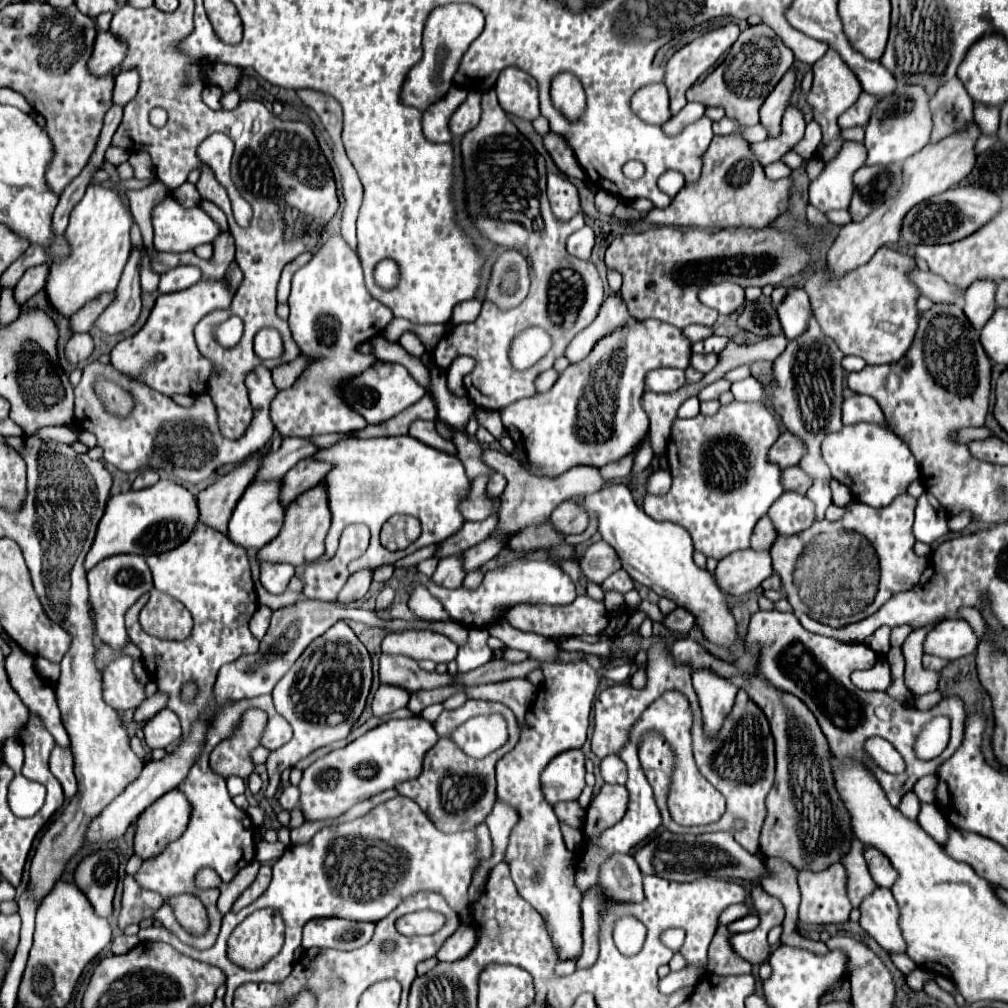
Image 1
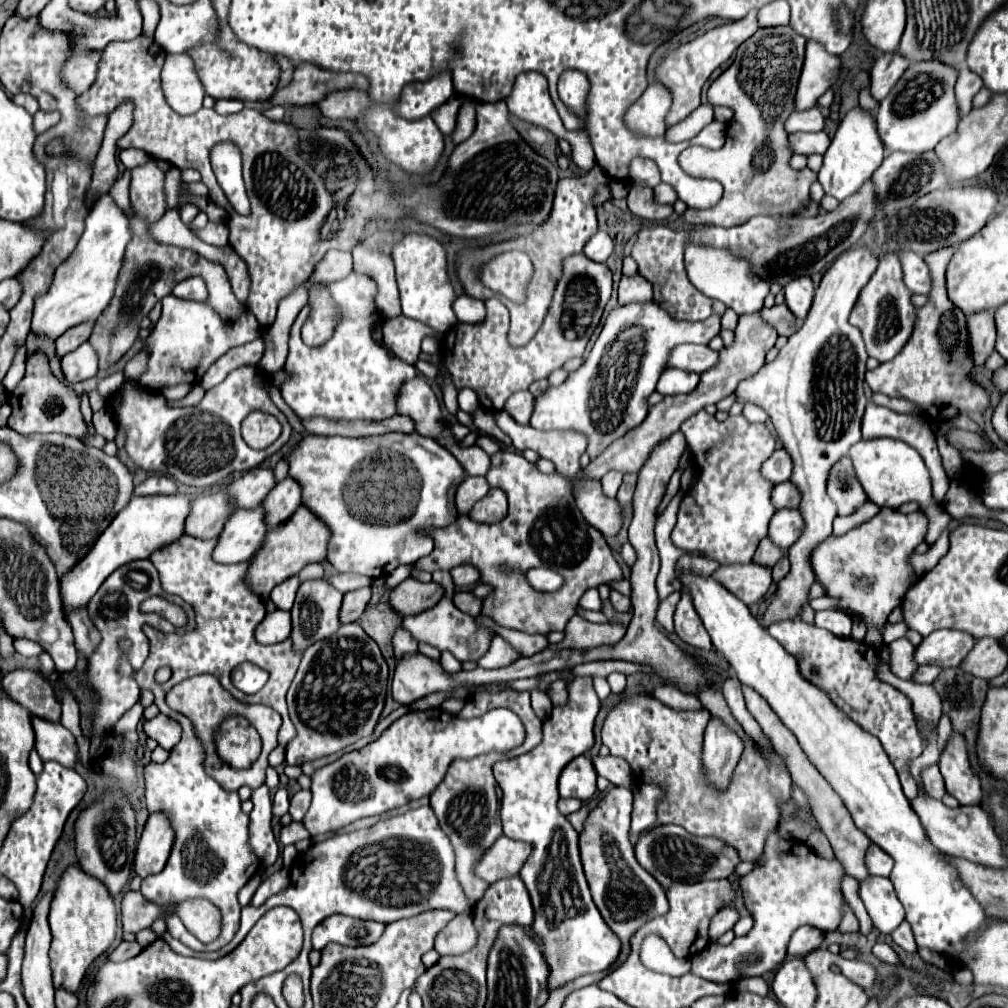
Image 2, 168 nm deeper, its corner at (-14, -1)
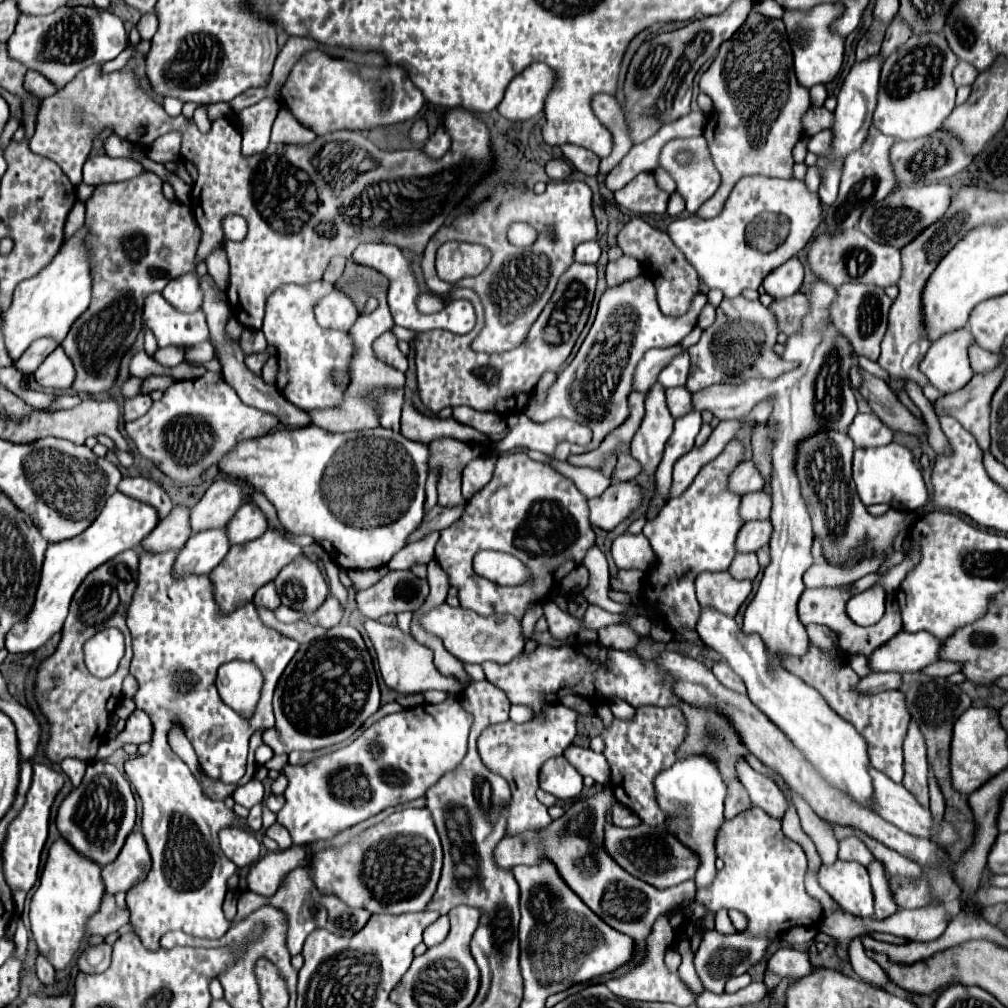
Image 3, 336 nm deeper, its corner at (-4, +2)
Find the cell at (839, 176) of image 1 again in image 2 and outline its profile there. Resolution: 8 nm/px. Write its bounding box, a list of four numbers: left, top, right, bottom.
[819,108,883,202]

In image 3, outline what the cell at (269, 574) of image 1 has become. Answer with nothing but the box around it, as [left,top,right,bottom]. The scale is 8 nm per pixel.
[253,583,281,611]

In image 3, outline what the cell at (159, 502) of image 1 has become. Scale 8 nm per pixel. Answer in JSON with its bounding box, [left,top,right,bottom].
[5,491,159,653]

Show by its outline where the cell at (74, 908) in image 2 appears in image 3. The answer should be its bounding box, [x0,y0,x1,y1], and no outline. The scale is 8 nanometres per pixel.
[29,837,103,969]

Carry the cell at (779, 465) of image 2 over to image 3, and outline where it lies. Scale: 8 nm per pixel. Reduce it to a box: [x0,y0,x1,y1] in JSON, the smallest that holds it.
[727,461,763,495]

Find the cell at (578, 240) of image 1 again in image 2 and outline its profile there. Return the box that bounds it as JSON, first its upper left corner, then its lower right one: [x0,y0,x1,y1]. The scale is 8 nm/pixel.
[583,230,613,262]

